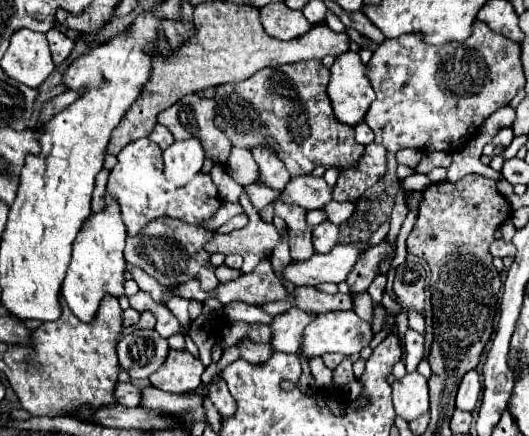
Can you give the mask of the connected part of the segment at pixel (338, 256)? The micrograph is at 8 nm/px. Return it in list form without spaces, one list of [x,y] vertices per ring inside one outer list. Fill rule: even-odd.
[[[336,244],[326,254],[314,254],[306,262],[290,262],[284,276],[296,286],[316,286],[322,282],[344,282],[358,258],[368,250],[368,244]]]

